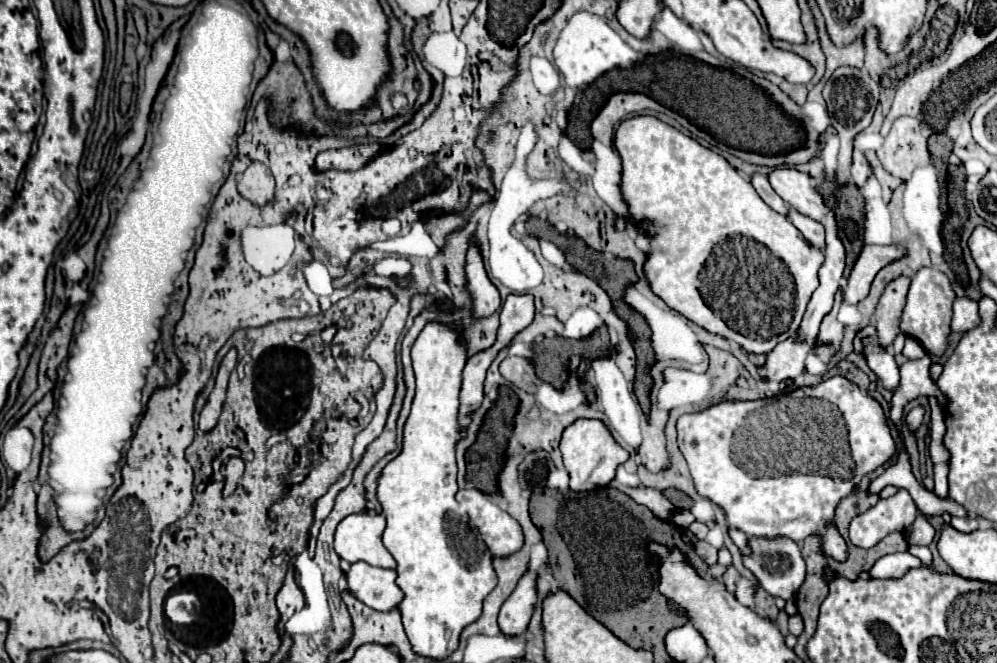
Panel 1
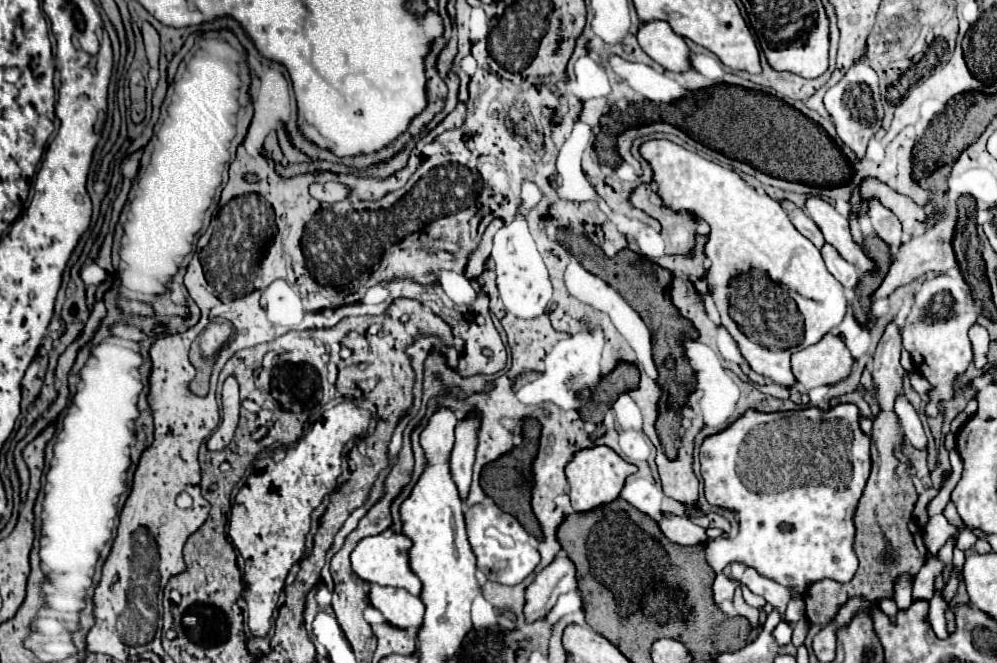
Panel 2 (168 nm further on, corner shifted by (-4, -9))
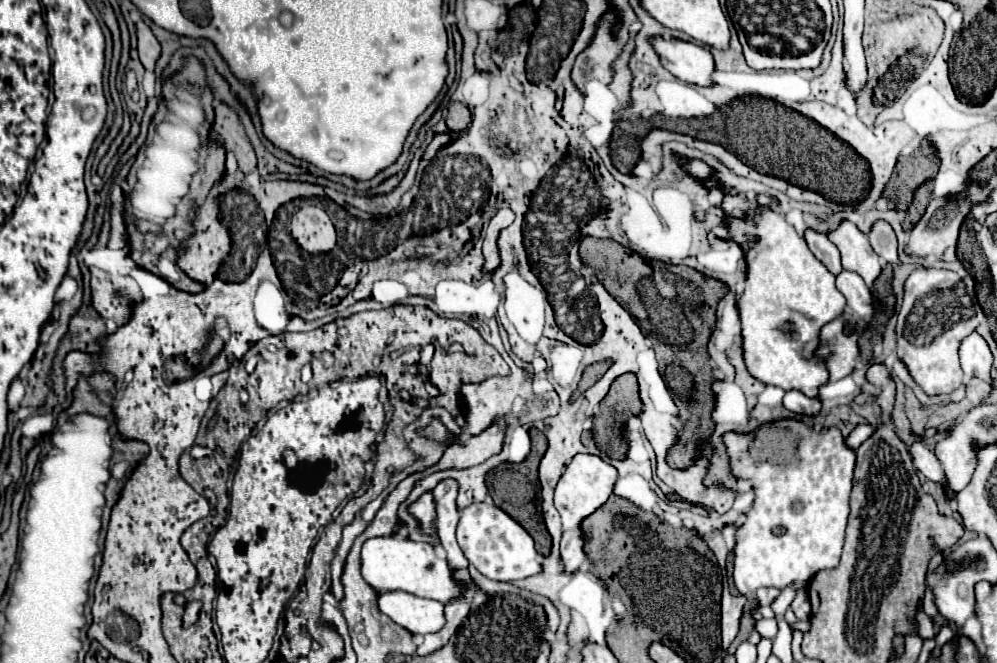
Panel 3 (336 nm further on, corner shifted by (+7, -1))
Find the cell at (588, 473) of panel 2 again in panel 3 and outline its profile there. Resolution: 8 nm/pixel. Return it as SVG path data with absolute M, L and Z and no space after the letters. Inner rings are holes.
M577 453L567 465L565 473L561 475L555 489L555 507L563 519L563 539L559 551L565 573L573 573L583 565L585 553L583 553L583 535L579 523L609 499L615 481L617 481L617 469L611 463L605 463L599 455L589 455L589 453Z

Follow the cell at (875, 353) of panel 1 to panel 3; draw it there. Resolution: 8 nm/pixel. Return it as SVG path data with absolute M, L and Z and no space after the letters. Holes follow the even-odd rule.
M915 439L911 445L909 445L909 453L913 457L913 463L915 467L931 481L937 481L941 483L941 487L945 487L945 473L943 473L943 467L939 463L939 459L929 451L929 447L923 443L923 439Z

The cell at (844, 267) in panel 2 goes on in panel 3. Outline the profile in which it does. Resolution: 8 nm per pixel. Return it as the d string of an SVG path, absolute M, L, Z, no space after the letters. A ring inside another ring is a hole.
M843 269L835 277L835 285L845 295L851 311L857 313L859 317L863 317L865 321L871 321L871 317L873 317L873 297L871 297L871 291L865 285L865 281L857 273Z

